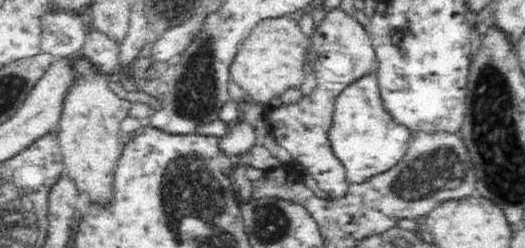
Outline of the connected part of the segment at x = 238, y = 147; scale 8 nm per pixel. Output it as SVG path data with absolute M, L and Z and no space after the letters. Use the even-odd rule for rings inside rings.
M230 122L225 135L218 139L219 150L225 156L243 156L255 145L255 126L248 122Z

